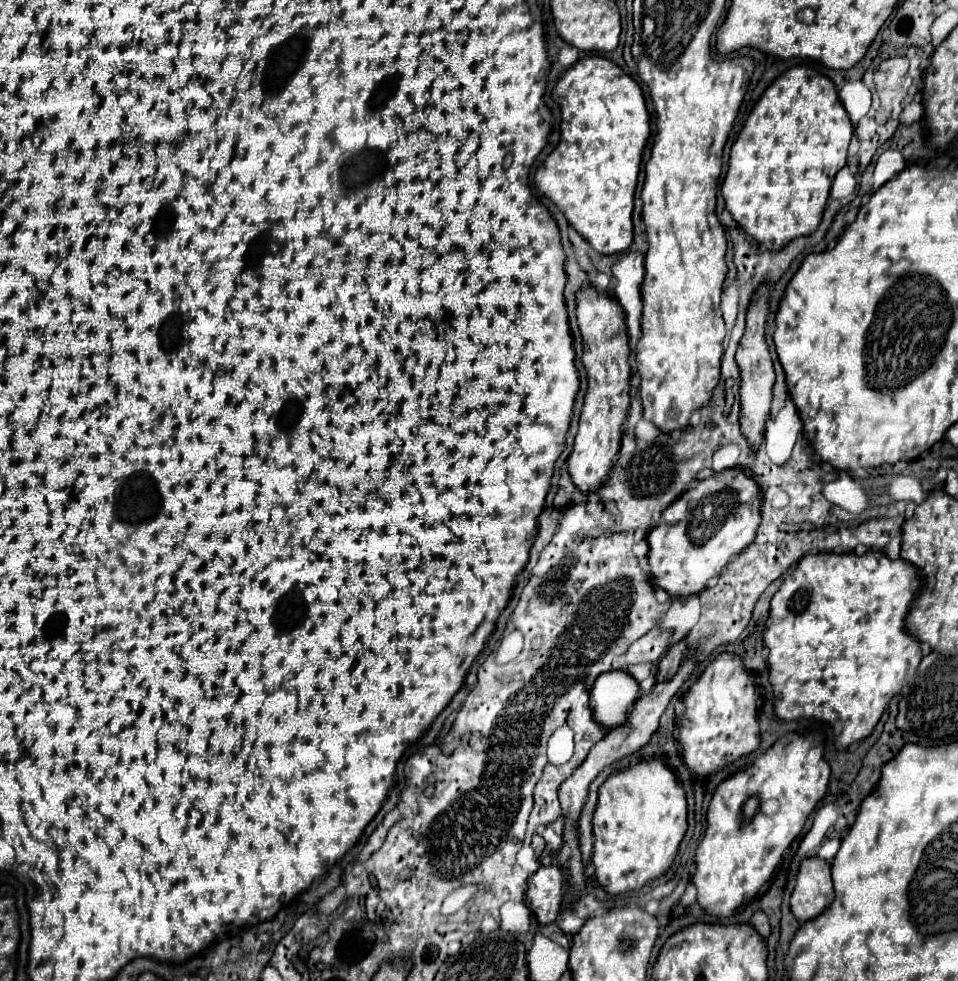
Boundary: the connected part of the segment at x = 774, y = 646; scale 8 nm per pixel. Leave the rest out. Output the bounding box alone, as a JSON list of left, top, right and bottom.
[764,551,922,751]

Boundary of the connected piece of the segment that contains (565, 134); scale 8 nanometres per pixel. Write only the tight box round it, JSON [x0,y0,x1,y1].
[534,55,650,253]

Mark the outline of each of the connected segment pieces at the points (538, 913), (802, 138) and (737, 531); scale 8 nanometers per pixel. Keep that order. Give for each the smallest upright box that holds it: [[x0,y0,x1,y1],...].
[[526,865,562,925],[722,65,852,251],[648,469,762,599]]

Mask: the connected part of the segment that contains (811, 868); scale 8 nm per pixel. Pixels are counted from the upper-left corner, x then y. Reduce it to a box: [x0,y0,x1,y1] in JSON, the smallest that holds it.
[790,857,834,921]

